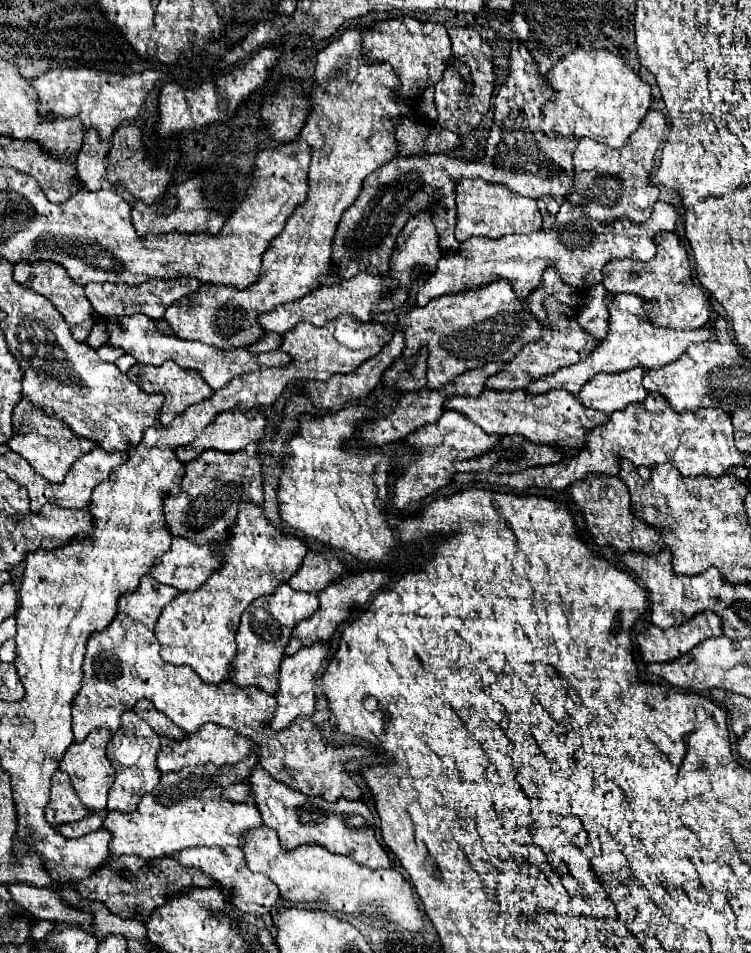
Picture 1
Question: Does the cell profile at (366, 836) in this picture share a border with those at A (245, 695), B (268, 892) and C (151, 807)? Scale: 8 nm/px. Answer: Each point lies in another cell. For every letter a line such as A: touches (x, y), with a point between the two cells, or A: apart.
A: touches (303, 792)
B: apart
C: touches (245, 798)

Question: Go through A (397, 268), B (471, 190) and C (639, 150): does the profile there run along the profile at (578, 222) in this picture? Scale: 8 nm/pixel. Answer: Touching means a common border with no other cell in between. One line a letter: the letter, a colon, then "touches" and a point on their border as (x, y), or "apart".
A: touches (426, 266)
B: touches (501, 236)
C: touches (613, 220)

